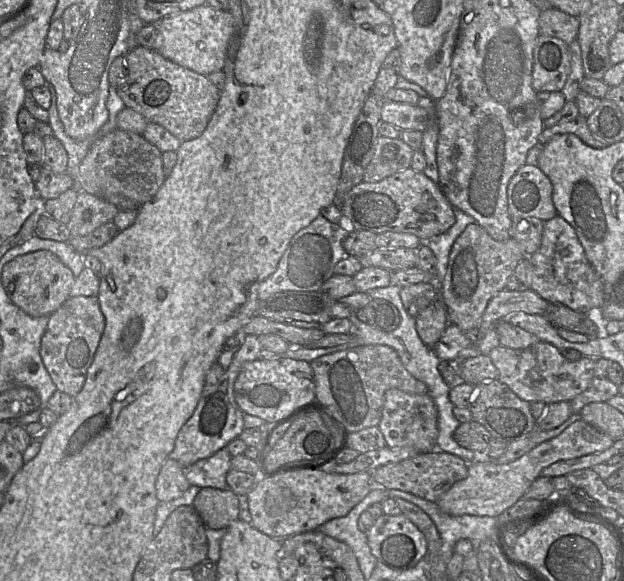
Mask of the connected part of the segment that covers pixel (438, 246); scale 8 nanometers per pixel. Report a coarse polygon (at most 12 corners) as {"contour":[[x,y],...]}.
{"contour":[[456,208],[455,223],[447,231],[423,242],[436,257],[438,299],[452,246],[472,216]]}

